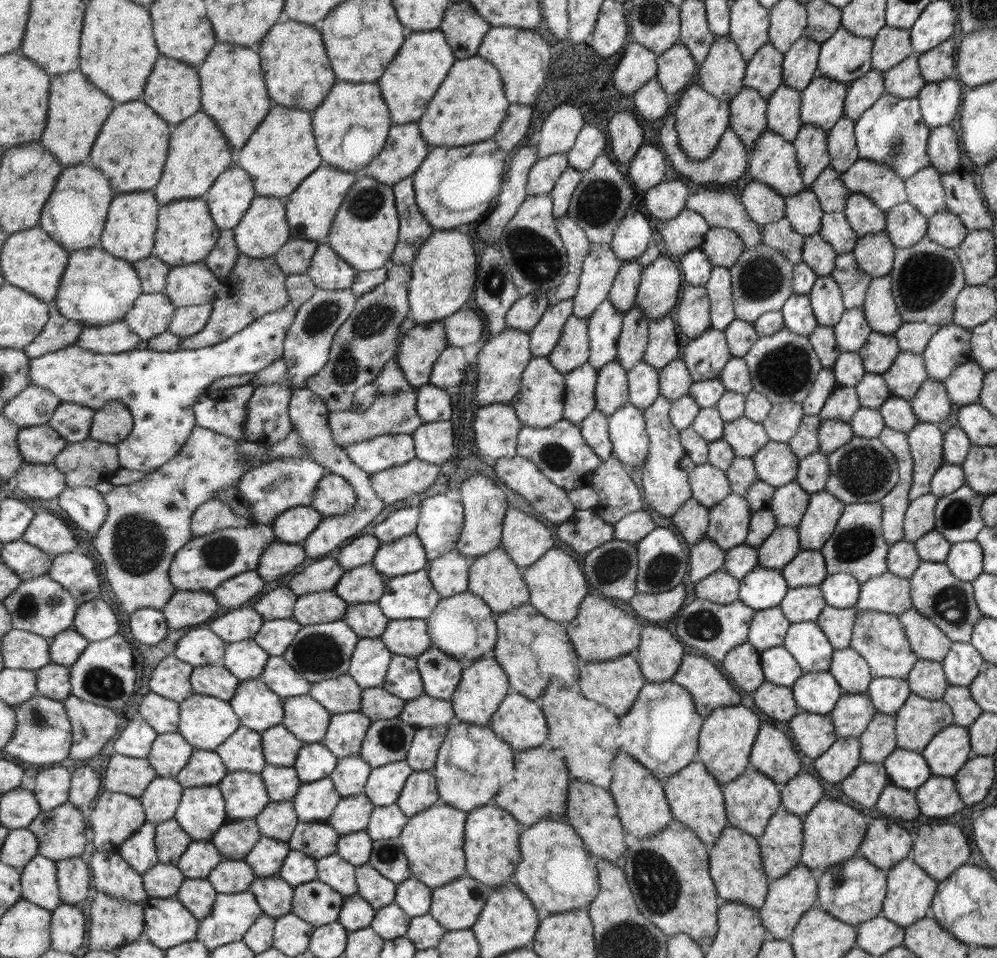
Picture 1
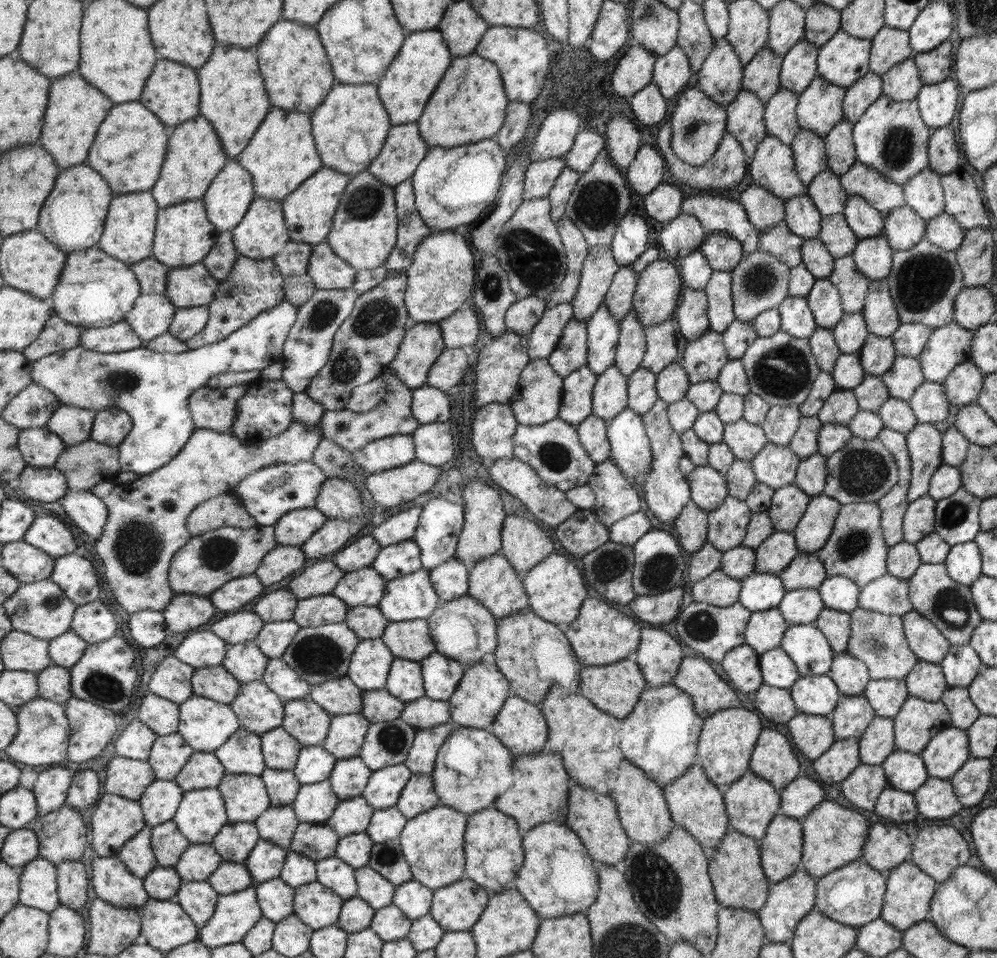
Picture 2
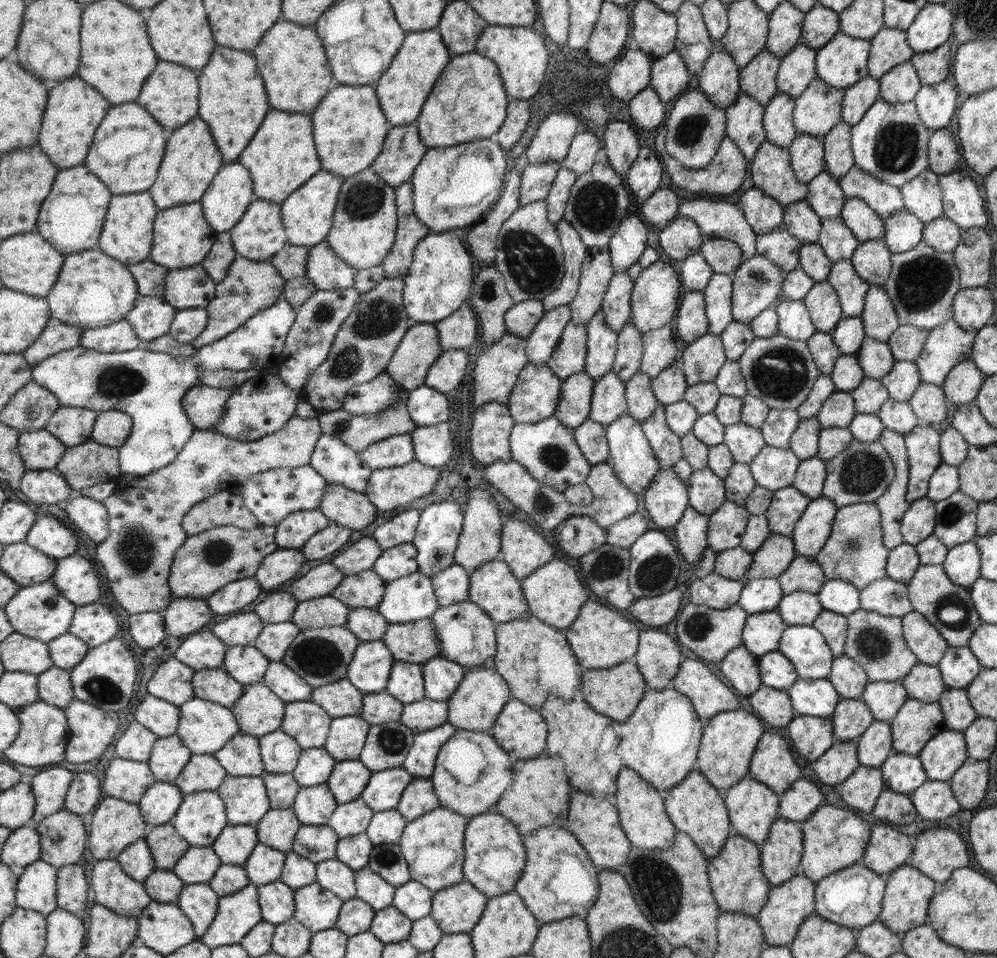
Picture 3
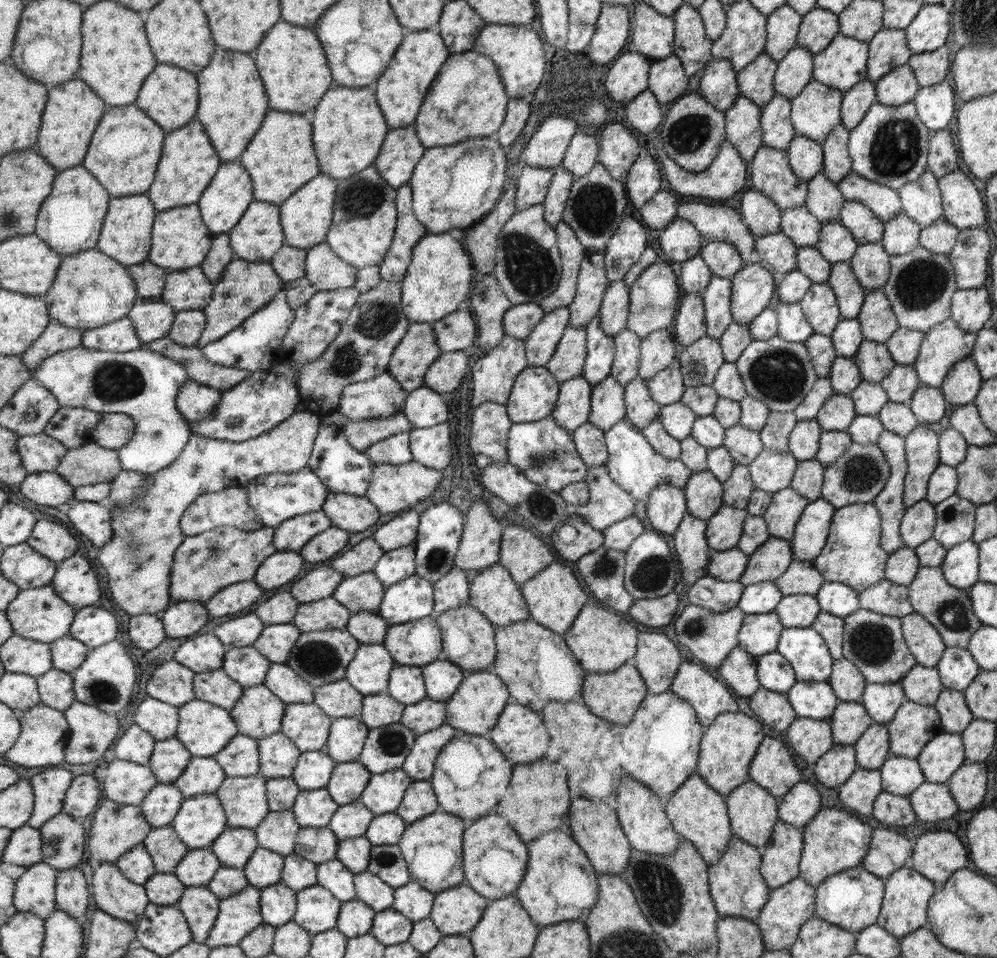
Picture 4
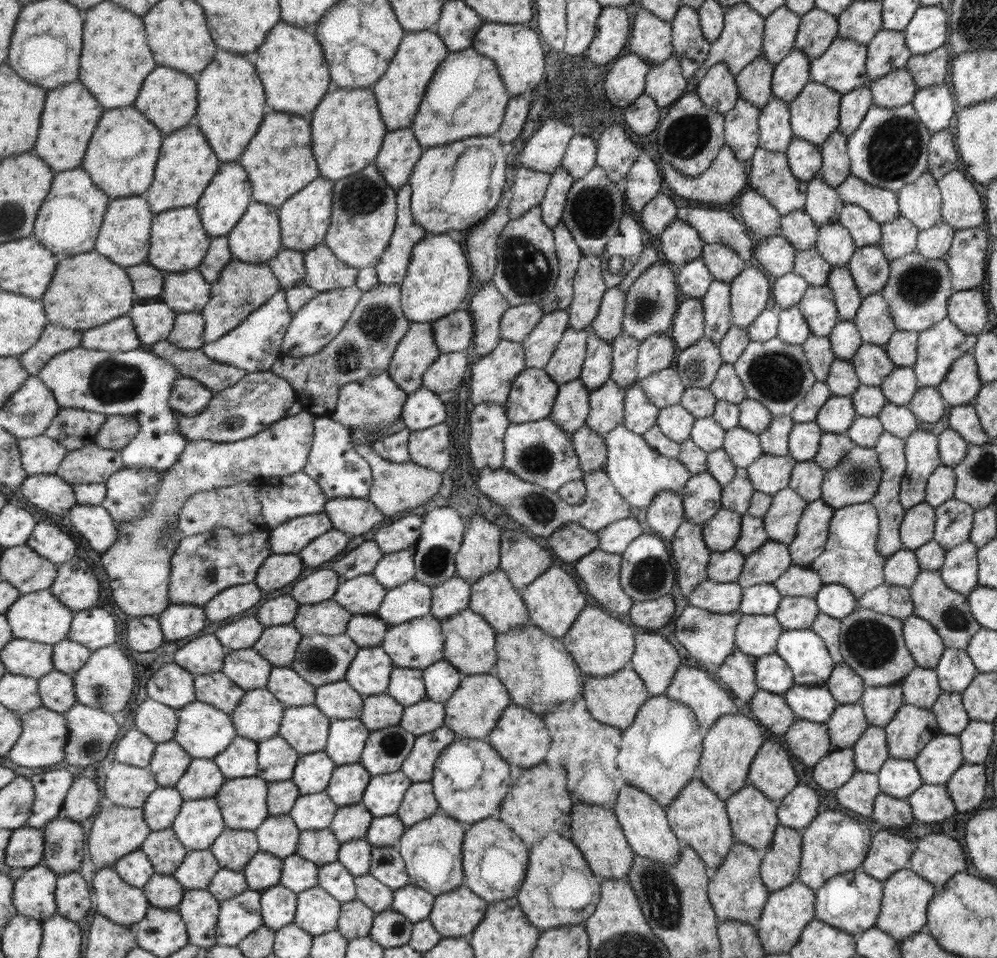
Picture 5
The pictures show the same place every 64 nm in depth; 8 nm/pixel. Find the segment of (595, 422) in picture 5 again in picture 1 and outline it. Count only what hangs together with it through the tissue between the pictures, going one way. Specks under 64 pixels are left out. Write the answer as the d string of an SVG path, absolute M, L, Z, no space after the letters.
M616 359L598 373L596 409L610 417L630 402L628 370Z

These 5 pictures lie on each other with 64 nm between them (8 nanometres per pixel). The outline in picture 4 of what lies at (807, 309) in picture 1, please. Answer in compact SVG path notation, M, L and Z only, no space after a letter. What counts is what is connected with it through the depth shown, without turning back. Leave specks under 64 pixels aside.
M797 302L779 303L775 308L777 317L776 335L787 342L805 342L812 332L803 311Z

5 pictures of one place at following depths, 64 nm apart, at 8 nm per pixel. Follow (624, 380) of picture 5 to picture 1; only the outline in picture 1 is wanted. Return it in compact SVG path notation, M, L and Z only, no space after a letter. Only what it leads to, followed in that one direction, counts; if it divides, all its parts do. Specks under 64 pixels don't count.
M638 304L626 312L617 355L625 370L631 370L644 360L648 349L649 327L650 320Z

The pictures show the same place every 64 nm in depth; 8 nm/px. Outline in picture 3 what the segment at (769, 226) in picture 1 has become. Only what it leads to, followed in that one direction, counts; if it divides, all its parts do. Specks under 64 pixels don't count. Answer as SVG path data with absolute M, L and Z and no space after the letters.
M782 225L769 234L760 234L755 239L755 253L766 256L785 273L798 265L800 246L801 242L782 228Z

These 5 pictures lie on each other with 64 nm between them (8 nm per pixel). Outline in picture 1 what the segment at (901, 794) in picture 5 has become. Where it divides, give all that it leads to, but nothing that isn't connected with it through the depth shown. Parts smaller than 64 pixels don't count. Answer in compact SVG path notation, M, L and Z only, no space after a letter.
M903 748L893 749L882 765L891 785L909 791L923 784L930 775L929 767L920 753Z

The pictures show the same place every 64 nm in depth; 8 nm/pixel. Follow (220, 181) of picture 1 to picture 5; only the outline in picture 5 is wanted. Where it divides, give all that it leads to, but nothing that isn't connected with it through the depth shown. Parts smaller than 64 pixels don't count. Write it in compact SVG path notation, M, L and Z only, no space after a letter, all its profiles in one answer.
M240 162L222 163L218 173L213 177L211 184L205 189L204 196L196 204L205 230L213 238L228 236L240 224L240 220L244 217L245 211L254 200L253 191L249 173Z

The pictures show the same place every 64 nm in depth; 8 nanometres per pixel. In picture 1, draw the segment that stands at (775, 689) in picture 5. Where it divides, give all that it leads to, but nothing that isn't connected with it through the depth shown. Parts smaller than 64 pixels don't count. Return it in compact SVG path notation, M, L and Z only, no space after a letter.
M782 646L768 648L758 657L763 678L771 684L790 687L802 675L795 659Z

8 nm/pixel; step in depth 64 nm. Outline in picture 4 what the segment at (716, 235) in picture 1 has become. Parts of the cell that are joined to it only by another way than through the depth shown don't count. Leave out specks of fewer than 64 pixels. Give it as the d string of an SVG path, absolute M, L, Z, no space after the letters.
M729 242L703 243L698 255L704 259L708 269L719 278L731 278L741 269L740 253Z

